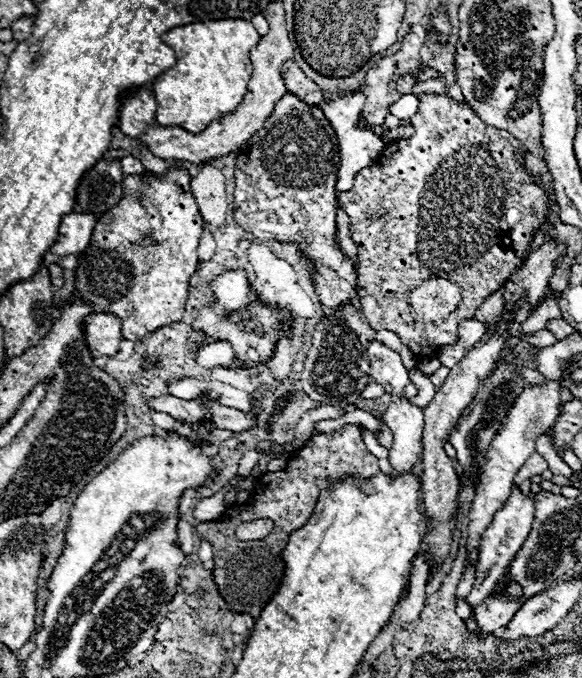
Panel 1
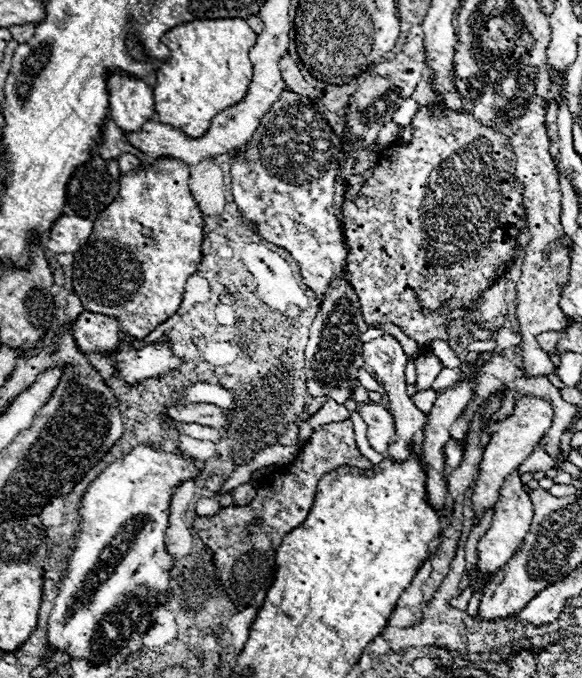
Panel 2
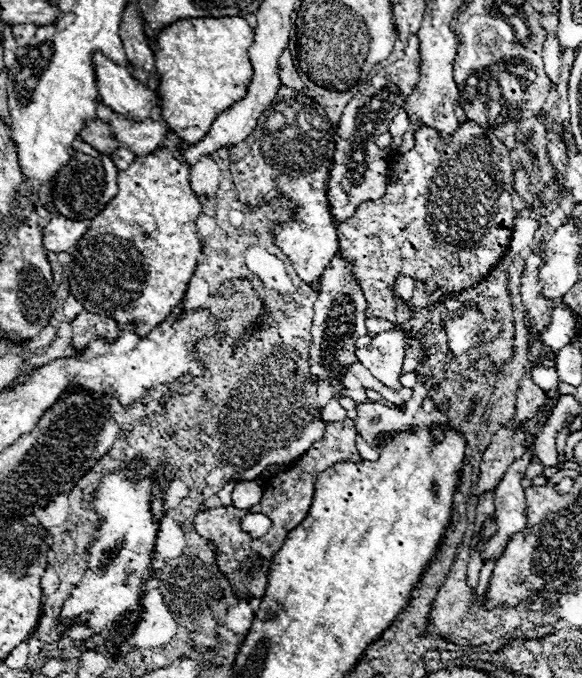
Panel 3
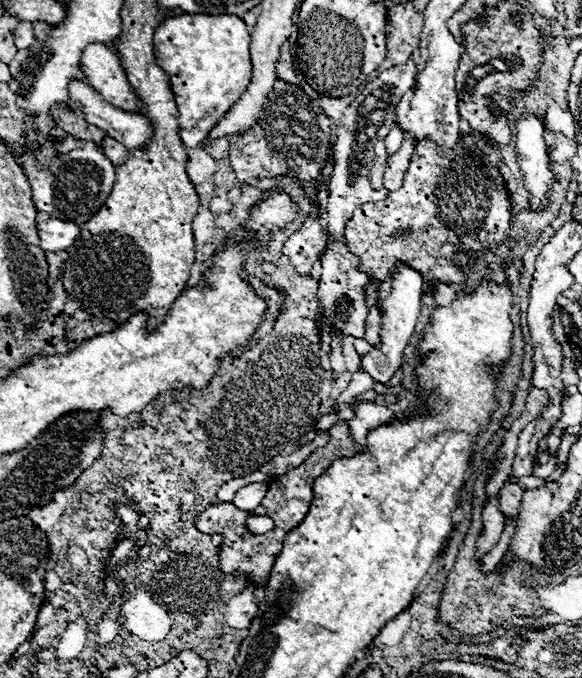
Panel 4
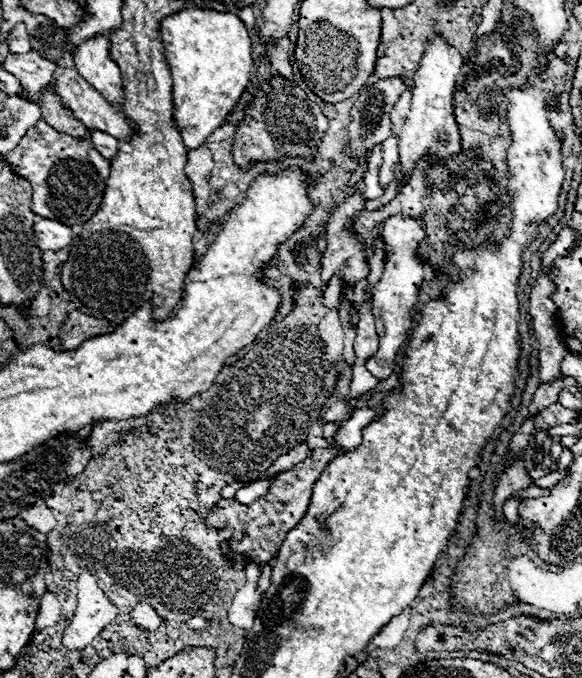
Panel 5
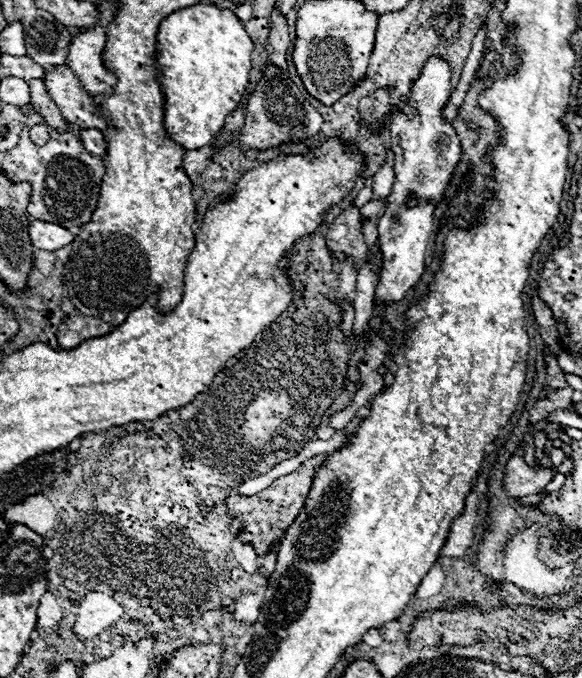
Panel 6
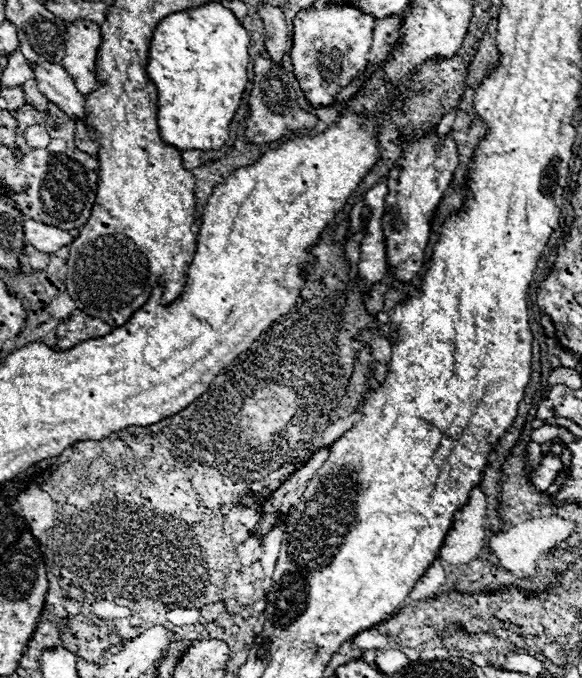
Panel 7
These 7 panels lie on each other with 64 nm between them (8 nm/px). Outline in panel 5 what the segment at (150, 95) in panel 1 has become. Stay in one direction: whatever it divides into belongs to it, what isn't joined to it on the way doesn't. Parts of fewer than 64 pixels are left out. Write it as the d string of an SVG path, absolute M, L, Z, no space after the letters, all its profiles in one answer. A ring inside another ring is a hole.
M106 36L90 38L86 44L78 46L74 54L74 68L108 102L124 104L122 74L110 58L110 40Z

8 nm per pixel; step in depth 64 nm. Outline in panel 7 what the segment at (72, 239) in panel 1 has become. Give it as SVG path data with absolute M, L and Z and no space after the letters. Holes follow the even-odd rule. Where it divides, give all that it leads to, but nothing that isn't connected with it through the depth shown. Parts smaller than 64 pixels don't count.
M36 220L24 222L24 234L28 238L28 244L32 244L36 250L46 254L54 254L56 250L60 250L62 246L74 240L66 230L60 230L56 226L48 226Z

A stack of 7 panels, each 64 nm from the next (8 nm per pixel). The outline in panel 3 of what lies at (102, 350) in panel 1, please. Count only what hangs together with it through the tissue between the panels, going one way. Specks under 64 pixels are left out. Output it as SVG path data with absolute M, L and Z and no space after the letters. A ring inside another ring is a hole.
M82 312L78 314L72 322L72 346L76 350L84 350L92 340L116 340L120 328L116 320L104 318L104 316L94 316L92 312Z

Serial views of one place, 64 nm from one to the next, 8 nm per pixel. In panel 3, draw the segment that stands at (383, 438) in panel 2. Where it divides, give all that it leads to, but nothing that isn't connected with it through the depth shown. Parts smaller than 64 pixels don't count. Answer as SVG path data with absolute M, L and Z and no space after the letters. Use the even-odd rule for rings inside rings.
M380 402L358 404L356 412L358 412L358 420L354 422L356 430L374 448L378 446L378 436L398 434L402 430L402 426L406 426L406 424L428 426L428 424L432 424L432 422L442 418L440 412L426 414L420 408L410 410L410 412L398 412L398 410L388 408L388 406L380 404Z

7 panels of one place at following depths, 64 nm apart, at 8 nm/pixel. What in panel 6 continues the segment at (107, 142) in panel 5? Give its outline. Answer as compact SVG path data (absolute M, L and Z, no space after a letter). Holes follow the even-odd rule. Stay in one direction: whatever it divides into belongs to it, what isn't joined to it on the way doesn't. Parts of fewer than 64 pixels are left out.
M84 128L80 130L80 140L82 144L86 146L86 150L90 150L92 154L96 156L106 156L106 150L108 150L108 144L106 144L106 138L100 130L94 130L94 128Z

